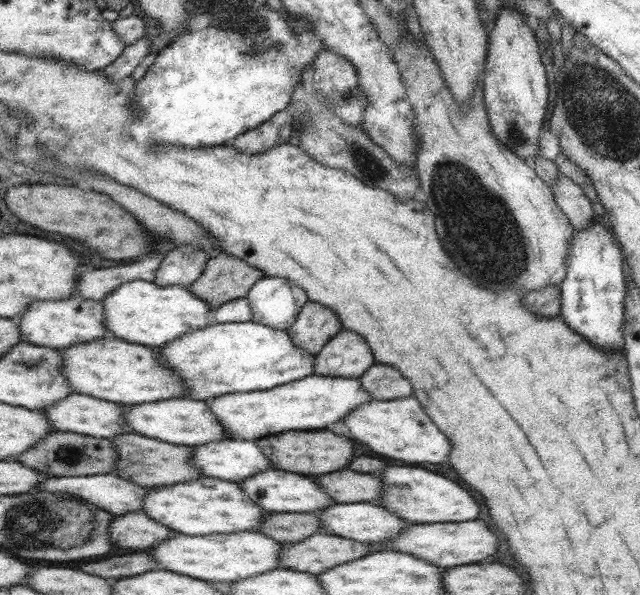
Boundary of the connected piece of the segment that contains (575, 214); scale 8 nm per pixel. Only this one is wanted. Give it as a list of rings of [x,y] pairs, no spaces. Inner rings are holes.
[[[557,171],[556,182],[550,188],[554,194],[555,204],[566,214],[576,232],[588,229],[593,224],[596,215],[578,184],[574,184],[570,178]]]

